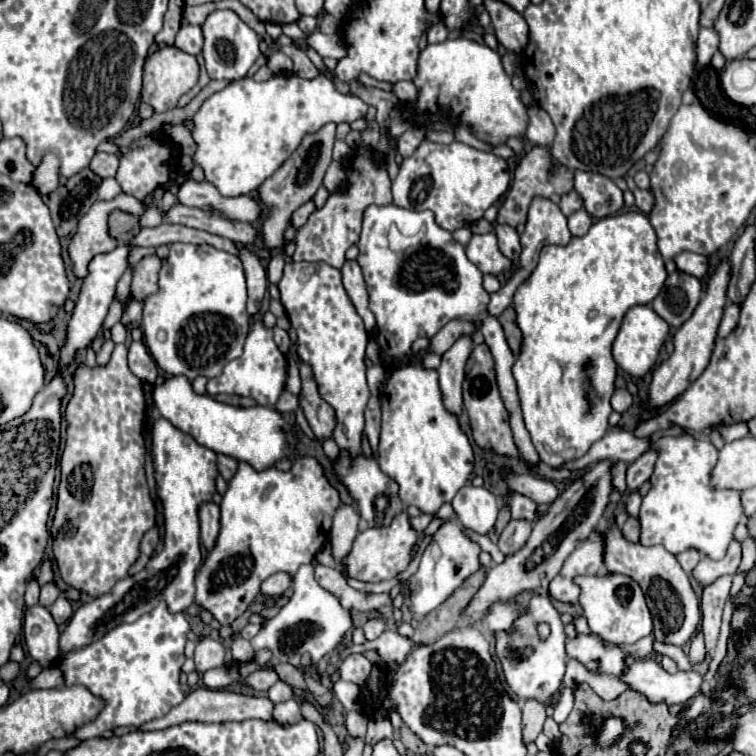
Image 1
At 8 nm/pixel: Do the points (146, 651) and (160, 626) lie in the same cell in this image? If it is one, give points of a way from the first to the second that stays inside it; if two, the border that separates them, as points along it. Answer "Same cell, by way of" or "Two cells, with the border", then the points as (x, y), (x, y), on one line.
Same cell, by way of (150, 638)

